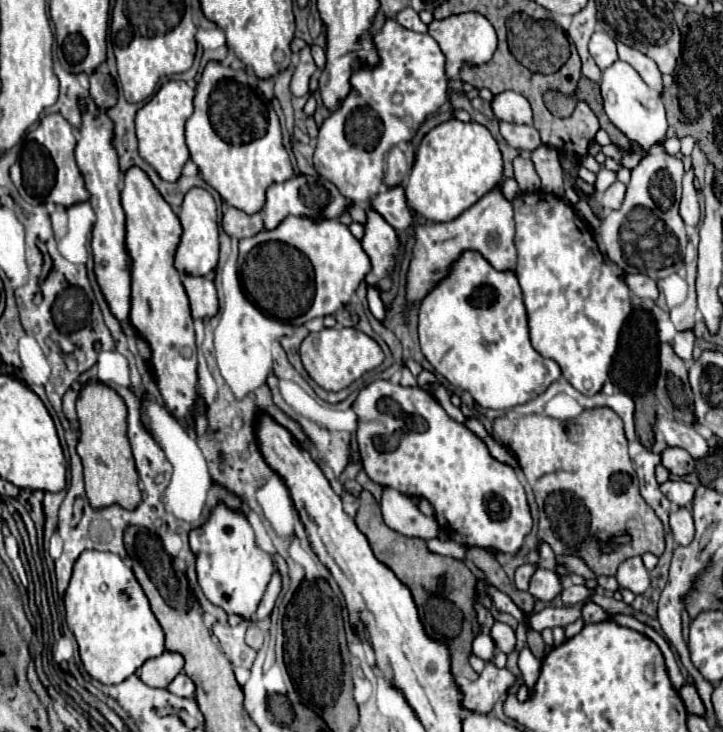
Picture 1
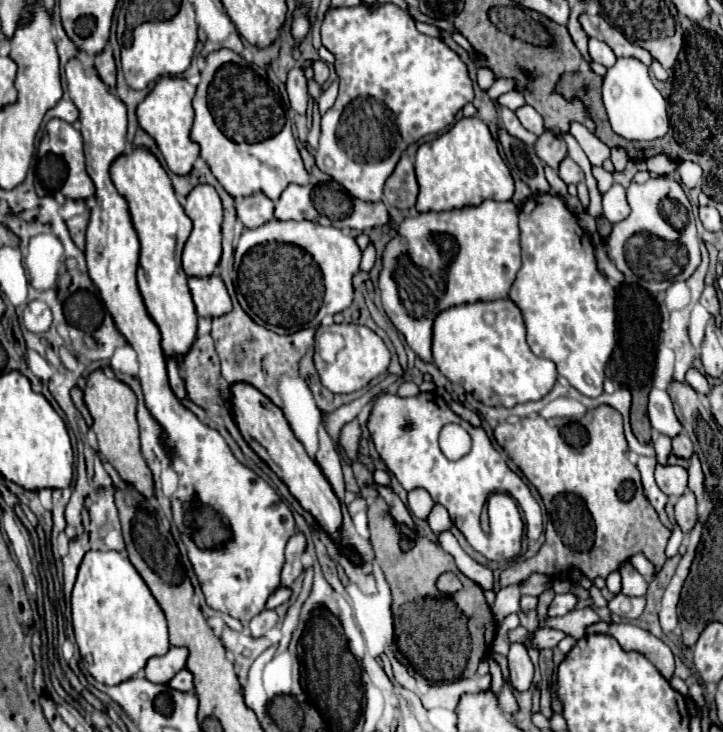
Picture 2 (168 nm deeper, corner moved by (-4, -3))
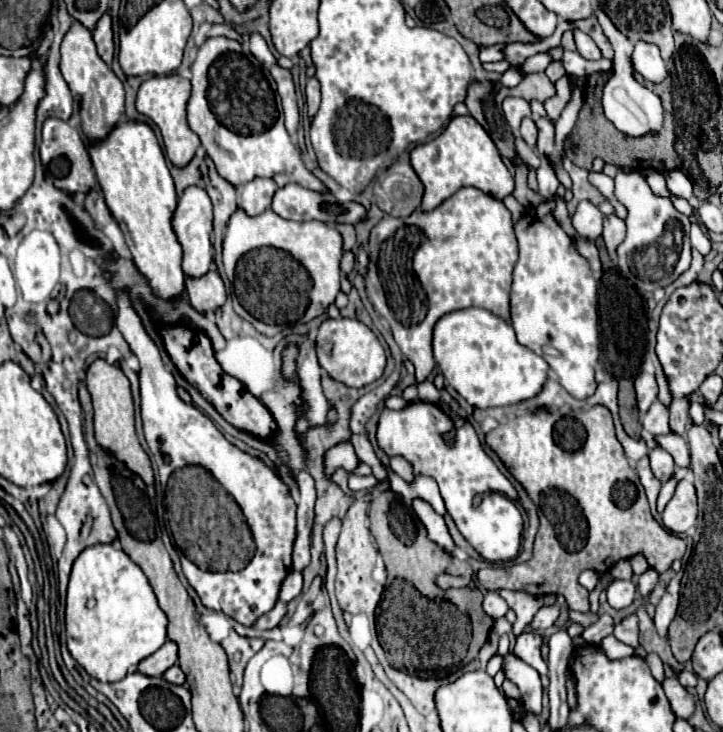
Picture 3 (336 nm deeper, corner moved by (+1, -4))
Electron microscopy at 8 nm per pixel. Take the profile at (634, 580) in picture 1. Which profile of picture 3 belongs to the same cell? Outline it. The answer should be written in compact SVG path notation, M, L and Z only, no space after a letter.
M613 581L607 587L607 601L615 609L623 609L631 605L635 599L635 583L633 581Z

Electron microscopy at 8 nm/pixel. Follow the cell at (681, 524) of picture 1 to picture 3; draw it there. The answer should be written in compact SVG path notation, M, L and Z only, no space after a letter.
M689 479L677 483L673 499L667 503L665 511L661 513L663 525L671 533L685 533L697 521L697 497L695 487Z

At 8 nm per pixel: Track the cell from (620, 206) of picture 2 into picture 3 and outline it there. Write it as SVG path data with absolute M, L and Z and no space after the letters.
M617 213L605 215L605 219L603 219L603 241L605 241L611 257L615 257L615 245L619 245L619 241L623 241L623 233L625 233L625 221L621 217L617 217Z

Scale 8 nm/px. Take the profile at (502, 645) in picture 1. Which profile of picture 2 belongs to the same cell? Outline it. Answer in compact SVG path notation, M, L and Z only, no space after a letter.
M512 644L508 652L510 662L510 682L518 692L524 692L532 686L534 680L534 666L528 658L528 650L524 644Z

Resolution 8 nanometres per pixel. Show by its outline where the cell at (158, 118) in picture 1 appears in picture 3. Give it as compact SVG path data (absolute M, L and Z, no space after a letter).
M155 75L155 77L149 77L143 81L143 85L139 87L139 93L137 93L137 111L141 115L145 115L147 119L151 119L161 135L163 135L163 145L165 145L165 153L169 157L169 161L183 169L187 167L187 163L193 159L197 147L199 147L199 137L189 129L187 125L187 99L191 95L191 83L179 75Z

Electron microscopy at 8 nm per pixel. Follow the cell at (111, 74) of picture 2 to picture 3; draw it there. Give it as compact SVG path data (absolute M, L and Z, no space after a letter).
M105 13L99 19L99 23L95 25L95 29L93 29L93 41L97 45L99 57L107 65L111 65L111 59L113 59L113 51L115 49L113 49L113 31L111 31L111 17L109 17L109 13Z

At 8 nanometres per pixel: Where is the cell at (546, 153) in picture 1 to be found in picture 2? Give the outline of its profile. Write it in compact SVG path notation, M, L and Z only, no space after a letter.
M546 130L538 142L536 142L536 154L552 168L558 168L558 164L562 162L562 158L568 154L566 152L566 144L564 140L552 132L552 130Z

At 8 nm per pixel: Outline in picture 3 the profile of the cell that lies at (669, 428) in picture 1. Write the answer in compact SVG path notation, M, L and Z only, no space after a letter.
M641 373L635 379L635 391L637 391L637 407L641 413L647 413L651 403L657 401L657 383L655 377L649 373Z

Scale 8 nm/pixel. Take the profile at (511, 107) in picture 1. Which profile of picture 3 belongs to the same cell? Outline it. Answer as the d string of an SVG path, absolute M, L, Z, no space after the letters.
M525 117L525 119L523 119L523 123L521 123L521 135L523 135L523 139L525 139L531 147L535 147L537 127L535 127L535 123L533 123L531 117Z

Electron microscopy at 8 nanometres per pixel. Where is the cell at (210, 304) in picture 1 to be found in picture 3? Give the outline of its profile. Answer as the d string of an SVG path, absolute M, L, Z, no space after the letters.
M211 269L209 273L205 273L203 277L197 277L197 279L187 277L185 289L189 293L193 309L197 309L199 313L217 311L225 303L225 297L227 297L217 269Z

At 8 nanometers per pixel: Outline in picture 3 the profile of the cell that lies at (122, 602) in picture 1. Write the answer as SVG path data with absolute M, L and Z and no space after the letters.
M93 545L73 563L65 608L67 647L87 675L109 683L121 681L141 659L167 639L167 617L145 573L115 545Z

